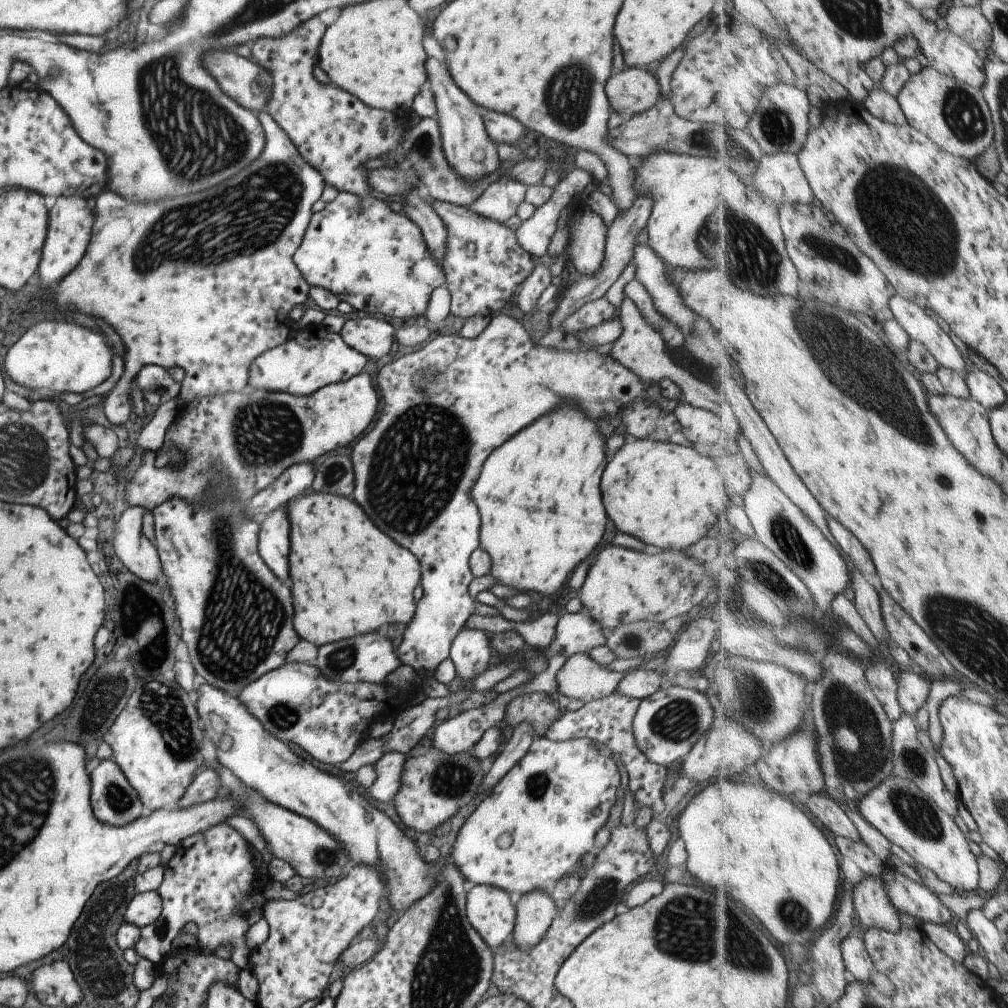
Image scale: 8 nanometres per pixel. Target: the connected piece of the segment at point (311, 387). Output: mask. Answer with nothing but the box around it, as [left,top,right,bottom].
[248,323,367,396]

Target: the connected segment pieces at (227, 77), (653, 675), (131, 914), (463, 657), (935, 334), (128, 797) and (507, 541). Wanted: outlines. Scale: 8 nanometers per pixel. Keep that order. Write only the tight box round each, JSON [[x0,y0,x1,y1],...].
[[202,50,272,113],[615,669,664,699],[124,891,162,929],[449,625,494,689],[891,295,968,373],[90,759,145,827],[470,406,608,598]]

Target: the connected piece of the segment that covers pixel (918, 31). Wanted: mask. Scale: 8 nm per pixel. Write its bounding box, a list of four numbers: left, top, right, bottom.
[910,16,988,88]

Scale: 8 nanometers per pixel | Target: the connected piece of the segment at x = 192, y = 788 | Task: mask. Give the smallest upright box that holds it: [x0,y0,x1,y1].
[178,768,220,810]

